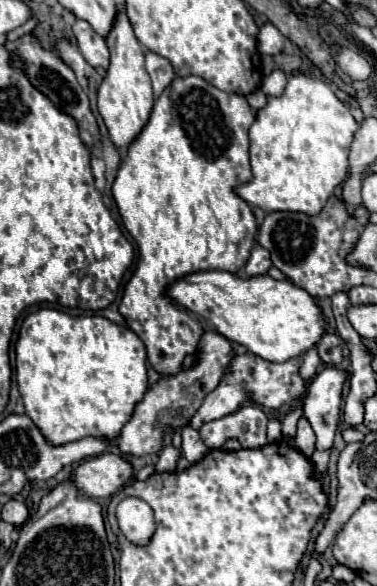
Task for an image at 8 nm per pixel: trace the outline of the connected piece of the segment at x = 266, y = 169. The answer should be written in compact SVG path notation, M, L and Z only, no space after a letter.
M294 74L288 78L288 86L282 96L268 98L268 104L258 110L254 124L250 126L250 166L252 180L234 188L234 192L248 204L262 208L264 212L288 210L288 212L304 212L318 214L326 200L334 194L336 186L340 186L348 172L348 150L358 130L358 122L352 118L350 110L336 98L332 88L306 74Z

